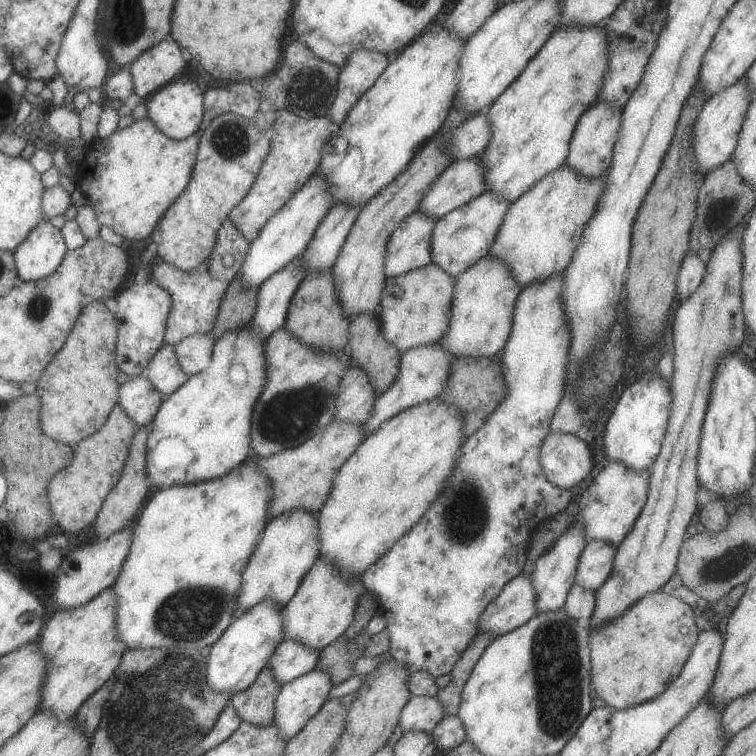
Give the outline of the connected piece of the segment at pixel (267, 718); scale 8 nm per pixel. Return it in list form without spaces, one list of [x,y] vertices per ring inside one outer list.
[[[264,667],[256,677],[254,684],[236,691],[230,702],[242,721],[258,726],[270,726],[275,719],[275,704],[281,682],[274,676],[272,667]]]

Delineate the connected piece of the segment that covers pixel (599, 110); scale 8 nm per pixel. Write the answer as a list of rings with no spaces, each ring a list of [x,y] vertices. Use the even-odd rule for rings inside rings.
[[[597,101],[579,118],[574,136],[569,144],[567,164],[585,177],[595,177],[606,172],[611,165],[615,144],[623,119],[623,108],[615,109],[609,102]]]

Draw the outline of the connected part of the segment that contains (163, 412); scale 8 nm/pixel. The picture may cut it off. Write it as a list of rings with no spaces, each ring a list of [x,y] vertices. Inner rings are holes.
[[[249,326],[215,339],[210,364],[164,398],[147,439],[146,470],[151,485],[165,489],[218,478],[252,454],[254,405],[267,377],[267,338]]]

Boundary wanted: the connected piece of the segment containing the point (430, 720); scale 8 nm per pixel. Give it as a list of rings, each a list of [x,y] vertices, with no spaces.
[[[412,696],[401,710],[398,725],[403,728],[403,732],[426,731],[431,733],[444,718],[446,718],[445,708],[437,696]]]

